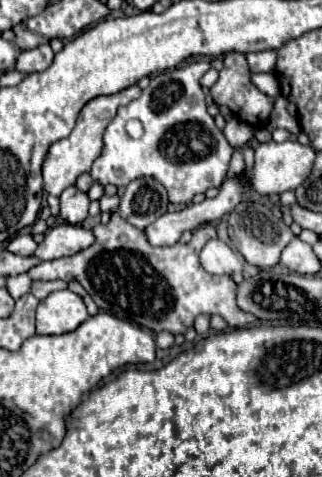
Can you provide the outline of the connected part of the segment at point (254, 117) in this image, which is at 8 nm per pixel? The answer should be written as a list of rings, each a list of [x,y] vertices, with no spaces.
[[[227,53],[225,59],[223,59],[223,69],[219,71],[219,79],[217,83],[211,87],[211,97],[215,99],[215,103],[221,103],[221,105],[227,105],[233,115],[237,119],[241,119],[243,123],[247,125],[253,125],[253,127],[263,127],[267,125],[267,119],[269,119],[269,113],[273,111],[273,99],[265,93],[261,93],[249,79],[251,71],[247,67],[247,61],[245,61],[245,55],[243,53]]]

